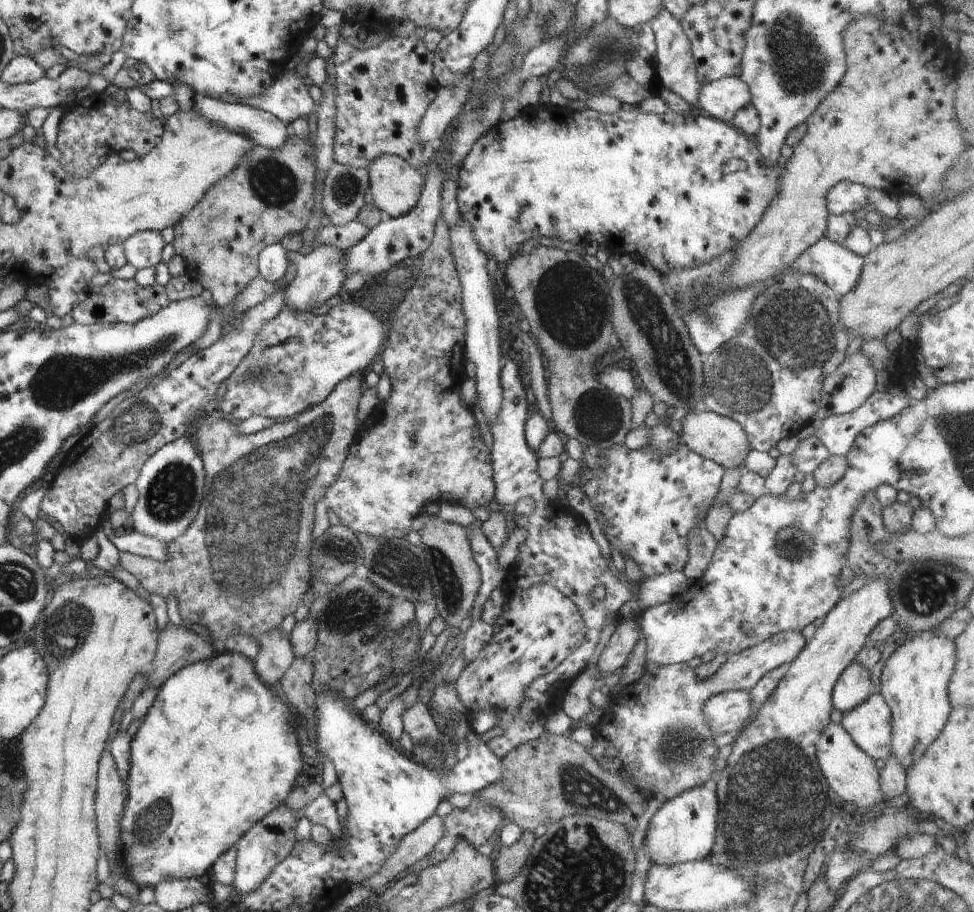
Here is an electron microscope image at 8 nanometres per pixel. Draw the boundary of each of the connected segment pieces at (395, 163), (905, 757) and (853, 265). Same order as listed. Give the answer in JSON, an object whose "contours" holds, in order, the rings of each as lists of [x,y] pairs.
{"contours":[[[[384,153],[376,160],[369,163],[369,190],[374,206],[379,208],[386,217],[396,218],[408,214],[418,204],[424,186],[424,178],[419,169],[412,168],[408,162],[400,156]]],[[[938,628],[916,633],[892,652],[882,668],[881,695],[892,714],[892,752],[904,768],[910,768],[926,749],[940,736],[953,706],[948,696],[948,686],[956,664],[956,644]]],[[[822,237],[804,250],[789,270],[817,276],[841,298],[856,288],[862,269],[863,257]]]]}

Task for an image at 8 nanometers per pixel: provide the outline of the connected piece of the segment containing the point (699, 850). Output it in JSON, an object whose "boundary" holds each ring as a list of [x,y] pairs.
{"boundary":[[[711,781],[667,800],[649,822],[643,842],[646,854],[654,864],[664,866],[704,860],[716,840],[717,814],[718,797]]]}

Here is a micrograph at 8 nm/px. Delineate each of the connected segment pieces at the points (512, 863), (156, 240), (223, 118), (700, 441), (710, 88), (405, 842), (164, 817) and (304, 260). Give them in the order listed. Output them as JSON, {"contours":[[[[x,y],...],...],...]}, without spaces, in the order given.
{"contours":[[[[523,831],[522,836],[512,846],[502,846],[495,859],[495,878],[497,883],[514,880],[518,871],[528,858],[536,836],[533,831]]],[[[146,230],[129,236],[123,246],[127,263],[140,270],[155,267],[161,262],[165,242],[161,232]]],[[[197,97],[193,109],[200,116],[204,116],[208,122],[216,122],[232,132],[240,132],[240,134],[248,136],[254,144],[270,148],[270,150],[278,150],[292,133],[289,124],[276,118],[273,114],[242,103],[229,103],[212,97]]],[[[708,410],[690,411],[685,417],[680,418],[682,434],[680,434],[679,440],[688,446],[689,450],[704,459],[710,459],[720,464],[725,470],[732,470],[732,468],[745,470],[745,459],[751,450],[750,442],[748,442],[746,432],[742,430],[742,426],[736,420]]],[[[722,77],[701,85],[698,91],[699,110],[729,124],[740,108],[752,104],[750,100],[750,88],[740,77]]],[[[434,814],[416,828],[406,834],[400,842],[400,846],[394,850],[394,854],[386,860],[380,872],[371,876],[365,885],[376,887],[386,886],[391,880],[398,879],[407,869],[416,869],[419,862],[432,852],[439,838],[444,834],[443,818]]],[[[230,647],[222,654],[216,653],[209,659],[183,666],[159,687],[154,704],[148,709],[138,731],[132,737],[130,770],[128,770],[128,780],[126,780],[124,812],[120,818],[120,840],[118,842],[121,846],[124,874],[130,876],[138,884],[140,890],[145,886],[155,888],[164,880],[196,879],[210,873],[212,865],[221,854],[234,847],[256,822],[270,814],[276,806],[285,802],[290,794],[296,777],[302,770],[302,753],[296,738],[297,733],[290,724],[292,718],[290,718],[288,708],[275,690],[258,678],[254,667],[253,661],[235,647]]],[[[318,246],[308,254],[300,256],[298,251],[288,251],[289,262],[294,262],[296,266],[296,276],[286,286],[284,290],[284,309],[294,310],[294,312],[310,312],[313,308],[320,308],[328,298],[342,294],[342,285],[347,276],[344,274],[345,252],[332,248],[332,246]]]]}

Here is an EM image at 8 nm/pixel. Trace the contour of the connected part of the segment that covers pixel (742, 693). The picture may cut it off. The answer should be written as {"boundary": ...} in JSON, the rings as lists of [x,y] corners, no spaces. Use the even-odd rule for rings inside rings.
{"boundary":[[[750,690],[726,691],[712,696],[706,700],[702,712],[714,735],[737,737],[753,718]]]}

